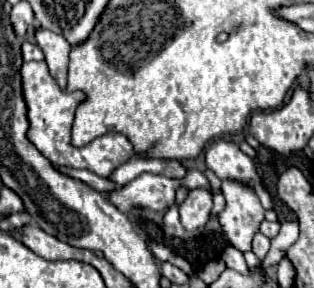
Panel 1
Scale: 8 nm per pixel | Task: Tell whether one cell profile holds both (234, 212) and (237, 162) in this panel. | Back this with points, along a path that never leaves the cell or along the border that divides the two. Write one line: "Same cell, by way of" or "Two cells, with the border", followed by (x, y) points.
Two cells, with the border (222, 179), (241, 182), (244, 186), (252, 188), (260, 199), (265, 211)

